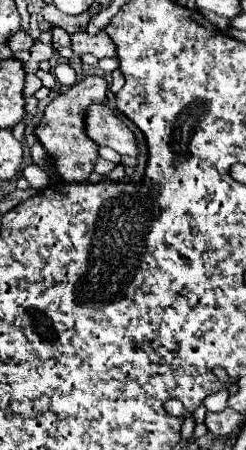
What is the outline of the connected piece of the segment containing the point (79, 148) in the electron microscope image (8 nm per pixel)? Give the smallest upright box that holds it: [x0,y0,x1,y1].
[35,77,107,183]

